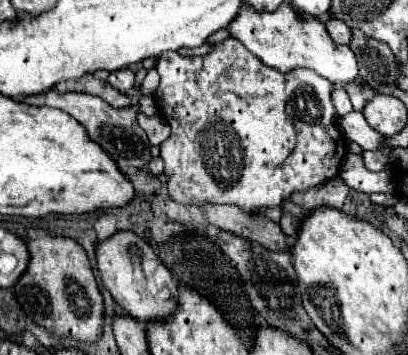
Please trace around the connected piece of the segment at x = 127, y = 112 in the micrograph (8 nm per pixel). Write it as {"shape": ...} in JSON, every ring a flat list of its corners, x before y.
{"shape":[[50,91,50,93,40,93,40,95,28,95,20,99,26,105,46,105,46,107,56,107,66,111,68,115,72,115,88,133,88,137,98,143,114,161,118,167,122,169,140,169,144,167,152,155,150,155,150,143,146,133,138,127,136,123,136,113,144,111,144,113,154,113,156,111,156,103,152,97,142,97,140,107,124,107,124,109,114,109,108,107,108,103,104,103,104,99,96,97,96,95,88,95,88,93,58,93,58,91]]}

